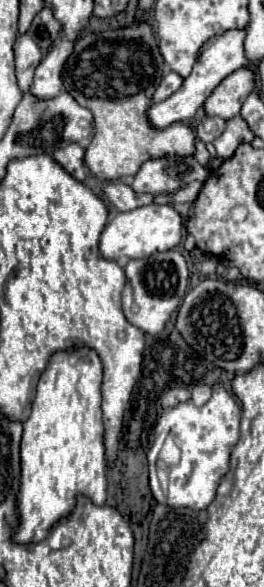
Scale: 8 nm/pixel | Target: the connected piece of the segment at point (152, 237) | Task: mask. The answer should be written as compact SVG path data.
M149 204L149 206L141 206L137 210L119 212L109 222L109 226L103 230L101 240L99 240L99 252L103 258L109 258L109 260L119 260L121 256L147 258L157 252L175 248L183 238L183 228L185 228L183 218L171 206Z

